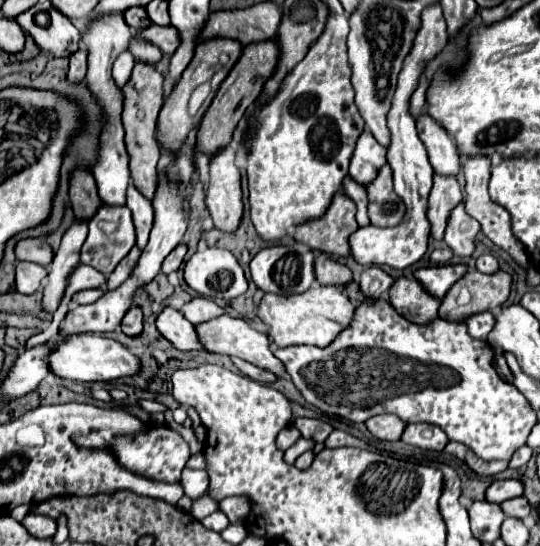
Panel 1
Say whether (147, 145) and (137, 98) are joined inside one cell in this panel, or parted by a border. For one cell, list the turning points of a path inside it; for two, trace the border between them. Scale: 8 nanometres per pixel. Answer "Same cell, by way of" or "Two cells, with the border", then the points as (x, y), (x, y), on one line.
Same cell, by way of (148, 117)

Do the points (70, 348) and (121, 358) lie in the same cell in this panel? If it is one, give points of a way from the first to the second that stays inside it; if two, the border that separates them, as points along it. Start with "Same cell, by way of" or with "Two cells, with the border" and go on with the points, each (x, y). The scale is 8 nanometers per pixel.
Same cell, by way of (96, 357)

